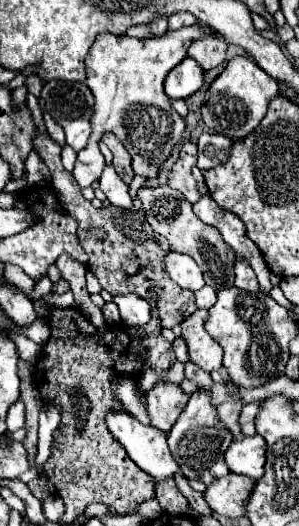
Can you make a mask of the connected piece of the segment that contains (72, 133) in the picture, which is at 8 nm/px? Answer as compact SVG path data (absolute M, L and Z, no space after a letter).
M48 80L42 86L42 100L52 118L64 128L66 144L80 152L90 136L94 96L84 82Z

